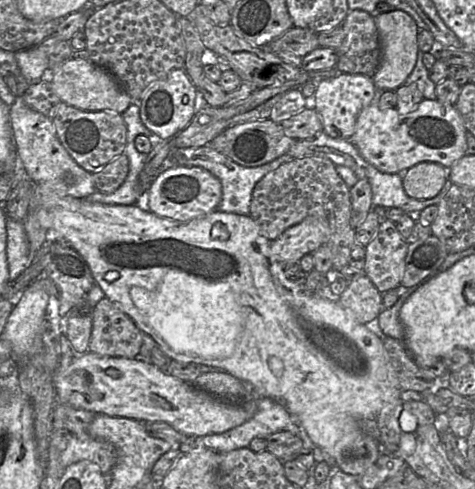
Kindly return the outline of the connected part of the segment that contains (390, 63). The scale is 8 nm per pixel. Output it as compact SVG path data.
M401 10L374 17L381 43L381 60L372 80L376 89L395 91L412 72L418 53L417 37L419 29L413 18Z

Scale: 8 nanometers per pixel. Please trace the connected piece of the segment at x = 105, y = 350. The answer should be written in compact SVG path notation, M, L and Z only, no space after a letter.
M106 297L91 310L89 352L105 357L139 357L142 332L133 320Z

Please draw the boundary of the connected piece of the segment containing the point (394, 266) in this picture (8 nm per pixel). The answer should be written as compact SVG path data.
M385 220L379 224L377 234L365 249L363 273L370 279L376 289L382 294L397 289L400 286L408 244L399 232L395 223Z

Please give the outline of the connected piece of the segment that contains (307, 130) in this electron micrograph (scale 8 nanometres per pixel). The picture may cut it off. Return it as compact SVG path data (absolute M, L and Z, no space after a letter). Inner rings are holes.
M304 108L294 114L280 115L275 117L275 122L293 140L311 138L323 128L320 116L315 109Z

